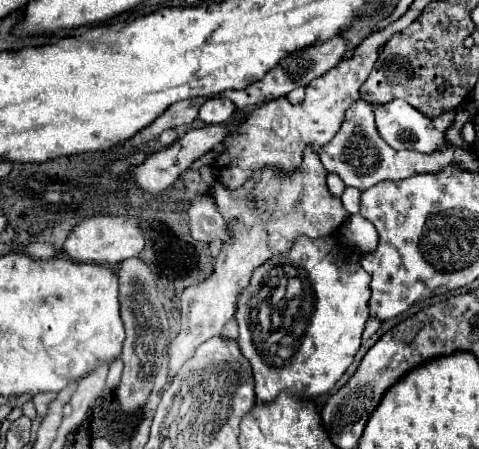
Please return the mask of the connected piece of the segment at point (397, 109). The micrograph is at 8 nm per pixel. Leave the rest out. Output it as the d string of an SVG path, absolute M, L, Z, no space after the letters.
M392 100L388 104L376 106L374 114L376 114L376 128L388 146L392 146L394 150L416 150L426 154L446 144L444 132L454 122L454 116L456 116L456 112L450 110L438 118L426 118L424 114L416 112L416 108L408 106L404 100Z

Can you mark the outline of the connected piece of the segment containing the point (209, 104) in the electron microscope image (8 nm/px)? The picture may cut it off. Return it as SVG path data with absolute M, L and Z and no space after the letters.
M208 98L202 104L202 108L198 112L198 118L202 122L216 124L216 122L230 120L234 112L236 112L236 106L232 104L232 100L228 100L228 98Z

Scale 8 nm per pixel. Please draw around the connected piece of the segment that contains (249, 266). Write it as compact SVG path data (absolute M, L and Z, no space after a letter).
M308 148L304 152L300 170L296 170L292 176L278 176L272 168L262 168L238 190L224 188L220 182L214 184L212 196L220 214L232 228L234 240L222 246L214 262L214 272L206 280L188 286L182 294L182 328L168 346L168 380L178 374L184 362L194 356L202 342L220 336L226 322L234 318L236 300L250 284L252 272L258 266L262 266L272 256L290 252L292 244L300 236L330 236L344 224L348 212L342 206L342 200L330 194L326 186L326 174L328 172L324 170L318 154Z

